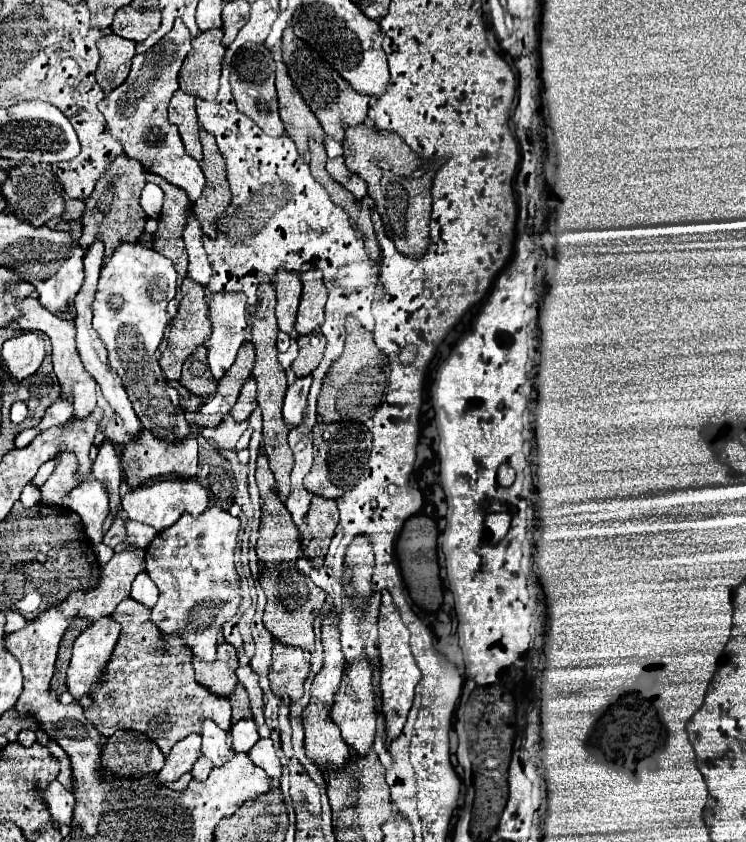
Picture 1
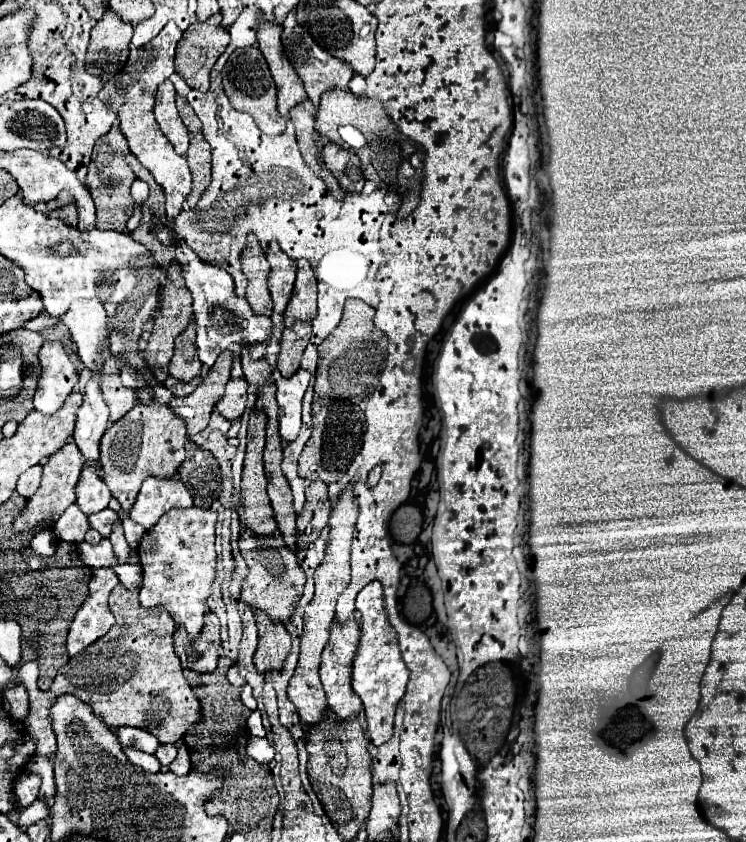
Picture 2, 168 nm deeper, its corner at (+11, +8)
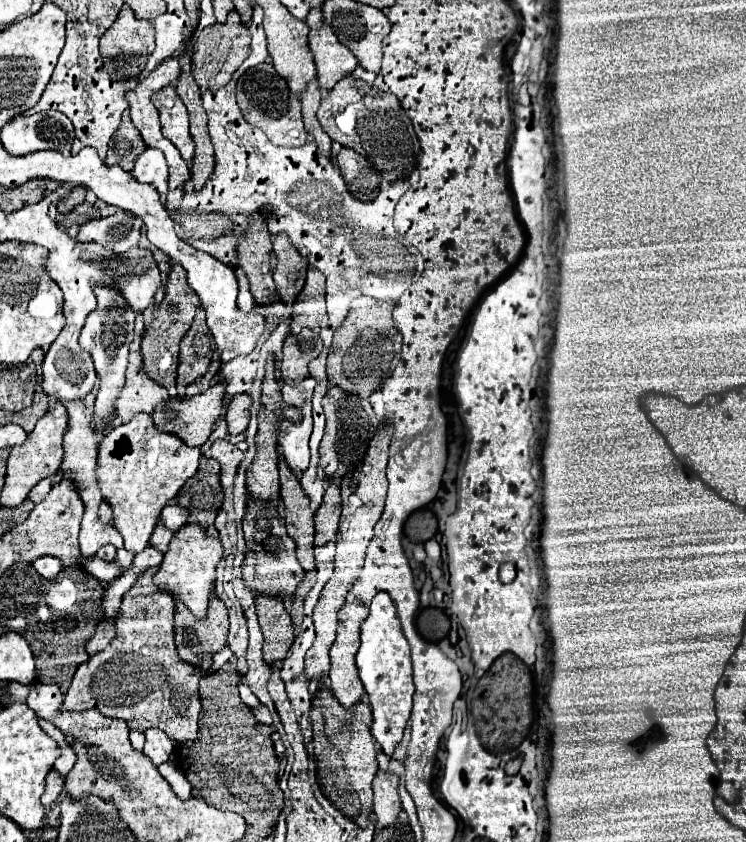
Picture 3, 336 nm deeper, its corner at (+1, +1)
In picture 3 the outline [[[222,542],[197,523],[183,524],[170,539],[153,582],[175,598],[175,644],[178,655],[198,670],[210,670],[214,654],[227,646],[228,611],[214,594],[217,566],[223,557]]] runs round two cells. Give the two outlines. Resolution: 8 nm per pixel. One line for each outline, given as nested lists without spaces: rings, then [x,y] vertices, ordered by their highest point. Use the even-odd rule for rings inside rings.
[[[187,522],[170,539],[153,582],[158,585],[159,590],[167,592],[177,601],[182,601],[195,618],[205,618],[210,598],[215,591],[216,567],[223,557],[222,548],[222,542],[218,536],[211,536],[200,524]]]
[[[215,594],[210,598],[205,618],[195,618],[182,601],[175,601],[175,644],[178,655],[198,670],[210,670],[214,654],[227,646],[229,627],[228,611],[222,600]]]

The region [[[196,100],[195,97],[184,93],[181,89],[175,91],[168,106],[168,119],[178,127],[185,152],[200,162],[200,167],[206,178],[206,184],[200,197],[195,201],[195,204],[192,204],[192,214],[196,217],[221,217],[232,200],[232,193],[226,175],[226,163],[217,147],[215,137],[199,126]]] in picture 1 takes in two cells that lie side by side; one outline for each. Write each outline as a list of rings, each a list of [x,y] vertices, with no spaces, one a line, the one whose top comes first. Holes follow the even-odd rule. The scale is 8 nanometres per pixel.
[[[181,89],[175,91],[168,106],[168,119],[178,127],[185,152],[200,162],[203,157],[196,100],[195,97],[184,93]]]
[[[200,128],[199,135],[203,157],[200,167],[205,175],[206,184],[200,197],[192,204],[192,214],[196,217],[221,217],[232,200],[225,159],[213,135],[203,128]]]

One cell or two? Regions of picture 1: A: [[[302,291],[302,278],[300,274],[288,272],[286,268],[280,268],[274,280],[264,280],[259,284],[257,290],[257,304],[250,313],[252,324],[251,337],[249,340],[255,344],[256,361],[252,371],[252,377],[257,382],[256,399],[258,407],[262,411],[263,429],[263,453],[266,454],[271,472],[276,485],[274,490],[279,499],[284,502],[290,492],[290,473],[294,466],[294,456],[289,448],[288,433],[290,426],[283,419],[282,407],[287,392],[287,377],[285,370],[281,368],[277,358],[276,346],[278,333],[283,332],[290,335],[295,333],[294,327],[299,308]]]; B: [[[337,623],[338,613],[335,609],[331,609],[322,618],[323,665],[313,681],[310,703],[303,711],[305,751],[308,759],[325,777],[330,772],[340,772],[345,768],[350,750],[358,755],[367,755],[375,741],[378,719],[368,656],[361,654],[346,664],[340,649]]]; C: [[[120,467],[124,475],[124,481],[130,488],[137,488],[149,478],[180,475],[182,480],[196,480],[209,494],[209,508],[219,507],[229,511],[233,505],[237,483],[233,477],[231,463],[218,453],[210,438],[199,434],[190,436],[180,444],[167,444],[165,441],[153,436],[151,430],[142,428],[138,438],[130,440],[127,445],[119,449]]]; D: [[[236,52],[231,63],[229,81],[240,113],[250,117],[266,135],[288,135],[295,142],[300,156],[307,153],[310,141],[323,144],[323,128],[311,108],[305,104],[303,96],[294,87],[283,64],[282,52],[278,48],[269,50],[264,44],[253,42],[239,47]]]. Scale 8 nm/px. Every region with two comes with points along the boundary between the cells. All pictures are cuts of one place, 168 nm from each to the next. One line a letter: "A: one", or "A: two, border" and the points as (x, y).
A: two, border (273, 281), (275, 318), (279, 332)
B: two, border (346, 664), (334, 694), (330, 718), (350, 749)
C: two, border (196, 437), (197, 470), (194, 474), (194, 479)
D: two, border (273, 50), (277, 109), (284, 133)

